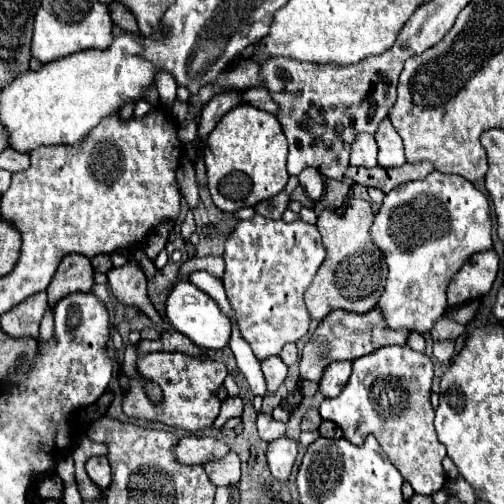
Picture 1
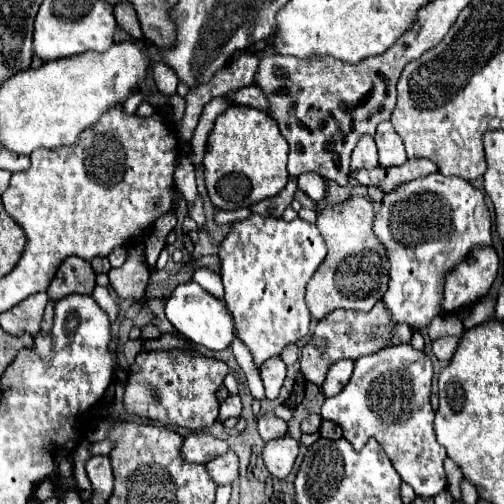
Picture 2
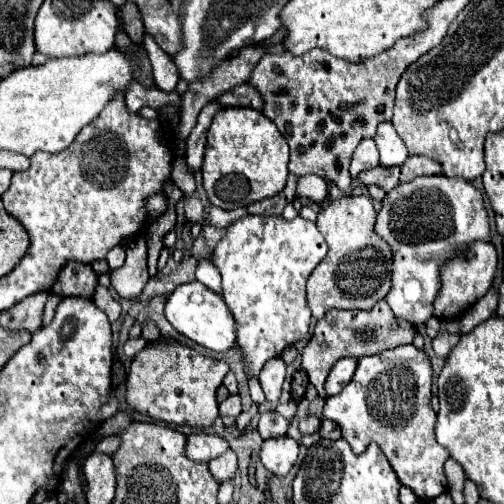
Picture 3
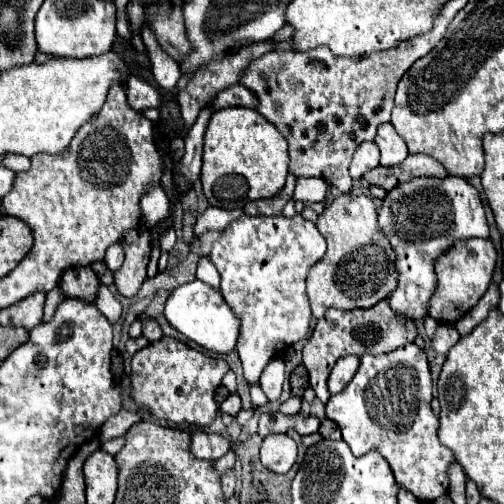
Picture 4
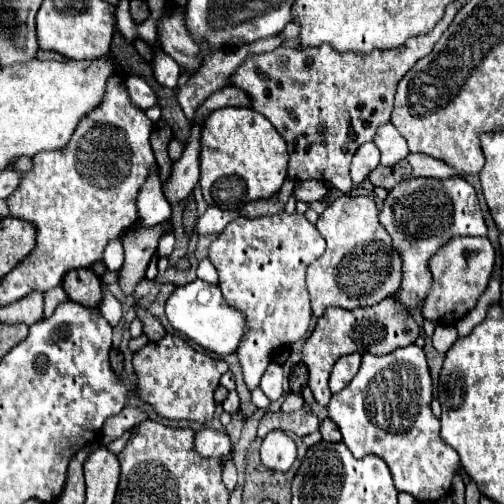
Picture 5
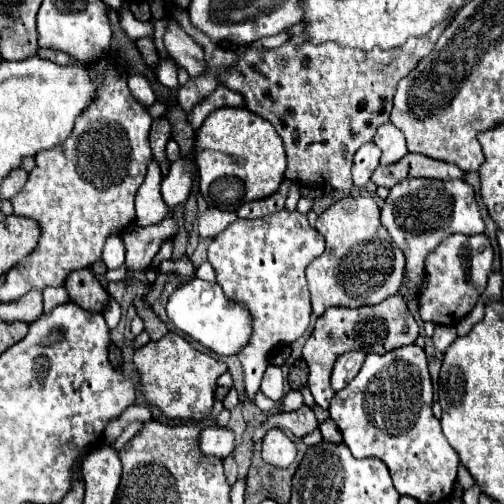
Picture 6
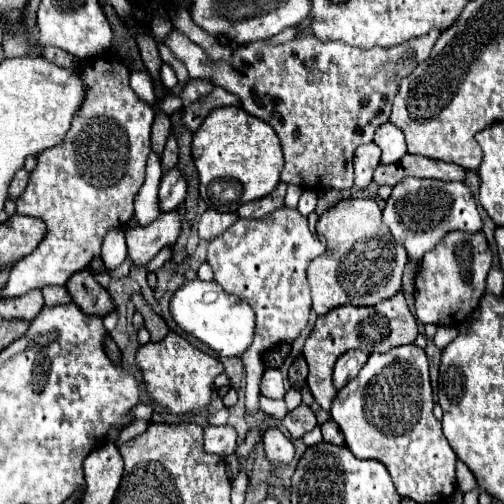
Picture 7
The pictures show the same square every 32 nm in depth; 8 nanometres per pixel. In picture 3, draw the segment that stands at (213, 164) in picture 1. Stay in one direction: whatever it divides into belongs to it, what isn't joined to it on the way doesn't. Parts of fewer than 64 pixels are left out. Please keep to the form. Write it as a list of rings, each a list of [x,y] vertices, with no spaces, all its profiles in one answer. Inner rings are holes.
[[[230,106],[214,116],[208,130],[202,176],[208,200],[222,208],[246,208],[252,202],[272,198],[286,186],[288,142],[276,124],[260,110]]]

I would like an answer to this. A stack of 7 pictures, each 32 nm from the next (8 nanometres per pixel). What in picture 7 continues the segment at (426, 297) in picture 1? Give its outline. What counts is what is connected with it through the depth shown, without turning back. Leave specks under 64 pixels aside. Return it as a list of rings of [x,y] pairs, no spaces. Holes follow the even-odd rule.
[[[404,178],[392,188],[390,198],[382,210],[382,222],[390,228],[394,240],[402,244],[408,252],[408,260],[414,266],[414,272],[420,272],[422,258],[430,252],[448,232],[482,232],[482,220],[466,182],[442,182],[442,180],[422,180],[422,178]]]

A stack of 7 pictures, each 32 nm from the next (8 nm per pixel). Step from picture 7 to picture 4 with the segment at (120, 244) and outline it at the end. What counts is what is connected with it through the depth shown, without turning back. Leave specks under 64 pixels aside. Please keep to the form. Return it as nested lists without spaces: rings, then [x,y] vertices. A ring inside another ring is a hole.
[[[114,244],[112,248],[108,248],[108,254],[106,254],[104,262],[108,264],[108,268],[110,268],[112,272],[118,270],[118,268],[122,266],[122,262],[124,262],[124,250],[122,250],[122,244]]]

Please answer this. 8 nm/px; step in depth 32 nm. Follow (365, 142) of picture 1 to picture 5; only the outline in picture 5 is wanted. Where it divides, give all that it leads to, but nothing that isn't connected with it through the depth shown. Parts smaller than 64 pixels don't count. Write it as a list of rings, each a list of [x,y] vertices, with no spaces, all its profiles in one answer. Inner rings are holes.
[[[366,142],[364,146],[360,146],[354,154],[352,160],[352,168],[350,168],[350,176],[354,180],[354,184],[360,184],[366,180],[368,172],[374,170],[380,164],[380,150],[376,148],[374,142]]]

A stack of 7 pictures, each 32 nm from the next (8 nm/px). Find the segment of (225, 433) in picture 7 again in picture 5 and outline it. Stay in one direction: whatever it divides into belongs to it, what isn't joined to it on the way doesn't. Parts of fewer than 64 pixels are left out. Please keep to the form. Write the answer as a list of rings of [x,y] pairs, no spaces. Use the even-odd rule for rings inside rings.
[[[206,428],[196,432],[194,450],[198,456],[204,456],[204,458],[224,458],[226,454],[232,452],[232,442],[228,434]]]

